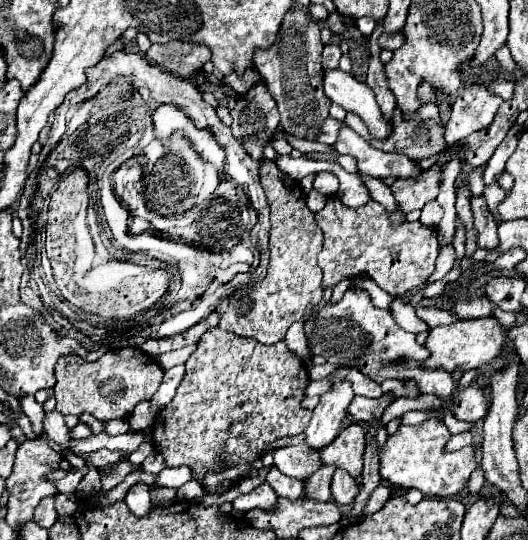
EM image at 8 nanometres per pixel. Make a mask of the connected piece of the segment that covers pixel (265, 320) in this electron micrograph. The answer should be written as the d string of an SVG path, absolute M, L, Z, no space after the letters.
M273 161L261 165L261 185L271 207L271 261L267 277L255 285L243 285L233 295L225 297L215 311L221 317L221 329L273 345L283 341L287 329L309 313L323 297L321 267L317 265L323 233L315 223L315 213L307 209L305 195L301 197L301 185L279 171Z

